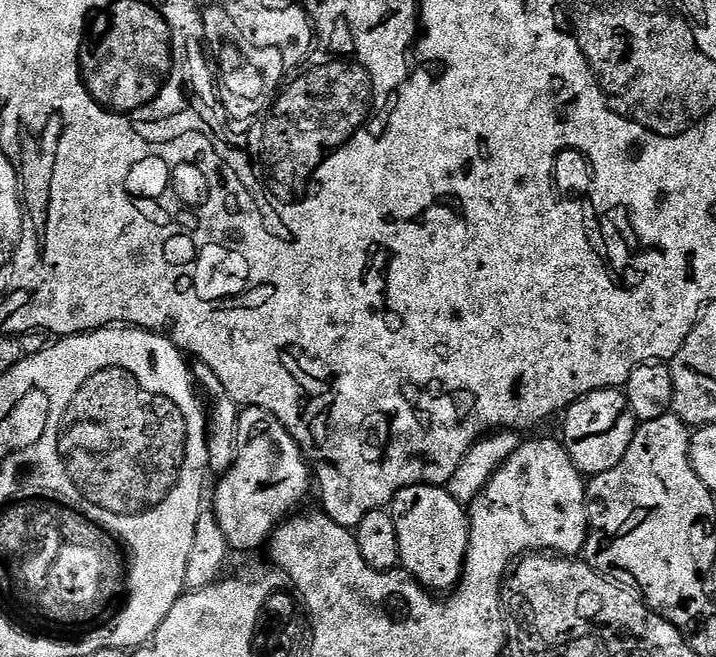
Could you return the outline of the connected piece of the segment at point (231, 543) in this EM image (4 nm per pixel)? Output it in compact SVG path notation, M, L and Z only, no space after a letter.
M245 407L238 418L238 434L236 435L236 457L228 472L219 477L216 484L216 497L211 497L210 508L215 513L218 526L225 534L226 542L233 553L252 552L269 543L270 537L281 524L285 523L297 511L296 508L308 496L308 487L313 487L314 476L310 471L309 461L294 438L270 414L261 408Z

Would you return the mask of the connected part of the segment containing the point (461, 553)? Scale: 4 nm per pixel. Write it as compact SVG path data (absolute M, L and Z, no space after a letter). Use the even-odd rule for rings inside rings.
M415 484L403 488L392 499L390 511L398 530L403 571L433 593L444 594L455 589L464 575L464 560L468 557L468 513L465 505L455 500L447 487Z

